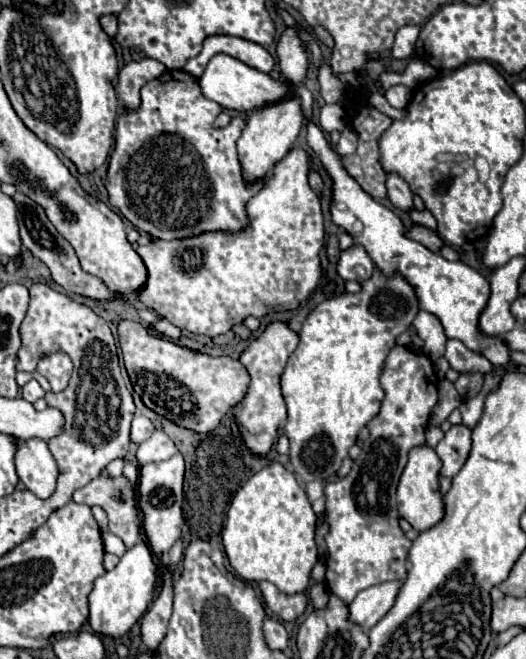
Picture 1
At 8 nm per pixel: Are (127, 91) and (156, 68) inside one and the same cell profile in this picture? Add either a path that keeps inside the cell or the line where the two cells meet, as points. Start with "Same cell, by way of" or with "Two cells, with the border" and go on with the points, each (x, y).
Same cell, by way of (124, 80), (145, 64)

